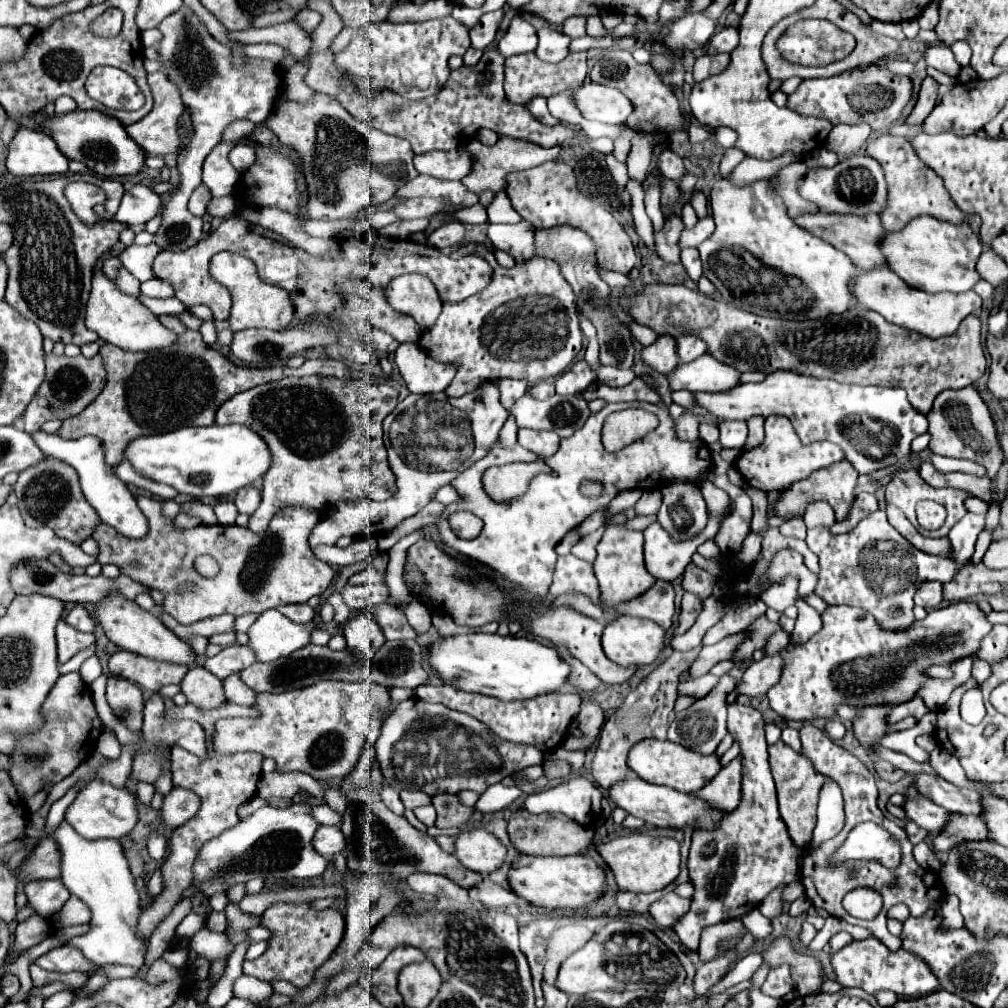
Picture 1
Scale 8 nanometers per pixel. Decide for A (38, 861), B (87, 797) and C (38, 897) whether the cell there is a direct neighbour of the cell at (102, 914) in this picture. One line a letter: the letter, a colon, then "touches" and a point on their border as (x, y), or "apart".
A: touches (60, 854)
B: touches (87, 838)
C: touches (65, 886)

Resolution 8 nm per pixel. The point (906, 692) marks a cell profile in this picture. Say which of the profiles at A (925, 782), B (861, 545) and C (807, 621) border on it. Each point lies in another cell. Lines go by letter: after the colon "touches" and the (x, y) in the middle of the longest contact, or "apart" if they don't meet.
A: apart
B: touches (873, 617)
C: touches (813, 634)

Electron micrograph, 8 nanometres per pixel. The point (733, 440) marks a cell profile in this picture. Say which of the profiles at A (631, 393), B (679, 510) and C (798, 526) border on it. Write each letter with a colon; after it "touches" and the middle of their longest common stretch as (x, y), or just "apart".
A: apart
B: apart
C: apart

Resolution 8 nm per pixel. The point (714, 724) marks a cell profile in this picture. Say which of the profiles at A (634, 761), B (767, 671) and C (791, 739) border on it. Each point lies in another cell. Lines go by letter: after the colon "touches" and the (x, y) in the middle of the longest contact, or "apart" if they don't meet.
A: touches (689, 748)
B: touches (729, 692)
C: apart

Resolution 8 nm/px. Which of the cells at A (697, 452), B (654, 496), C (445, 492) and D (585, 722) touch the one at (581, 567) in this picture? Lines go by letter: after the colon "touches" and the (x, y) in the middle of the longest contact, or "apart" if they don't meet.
A: touches (552, 577)
B: apart
C: apart
D: apart

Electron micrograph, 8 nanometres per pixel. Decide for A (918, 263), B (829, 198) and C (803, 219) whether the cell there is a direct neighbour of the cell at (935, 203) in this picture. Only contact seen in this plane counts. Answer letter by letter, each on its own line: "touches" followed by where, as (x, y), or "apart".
A: touches (930, 216)
B: touches (883, 177)
C: touches (881, 223)

